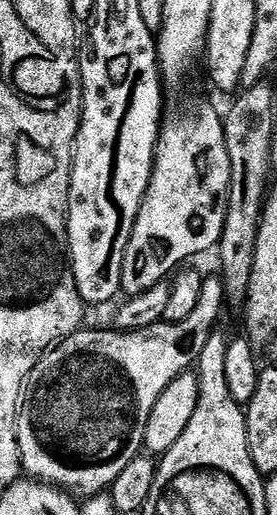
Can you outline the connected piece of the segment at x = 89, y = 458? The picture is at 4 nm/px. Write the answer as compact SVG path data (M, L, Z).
M206 276L201 282L199 300L195 305L190 316L185 317L183 321L177 323L159 322L155 326L148 326L147 329L137 331L119 331L108 329L109 331L97 331L95 329L88 331L82 329L62 343L58 343L52 350L40 359L35 365L35 369L29 375L25 382L25 390L21 401L21 410L17 413L17 440L21 450L21 466L26 476L32 477L42 483L48 483L51 487L59 487L62 491L74 497L90 497L98 495L101 492L108 492L112 488L115 477L131 465L131 461L139 454L142 454L145 446L145 430L147 429L147 418L151 417L151 409L162 395L163 391L183 372L190 370L195 364L198 356L203 351L203 346L207 343L207 338L218 326L217 319L221 313L222 307L225 307L225 289L222 280L218 277Z

